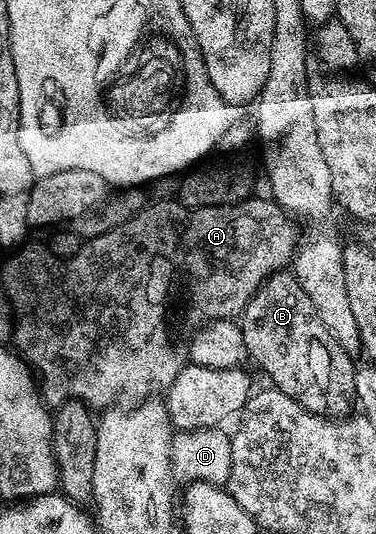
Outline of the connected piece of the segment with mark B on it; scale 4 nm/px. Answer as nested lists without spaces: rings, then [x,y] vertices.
[[[294,273],[270,274],[260,284],[242,312],[241,327],[248,359],[252,363],[255,361],[267,373],[267,378],[271,381],[268,383],[274,389],[285,392],[285,396],[297,400],[301,408],[322,418],[346,418],[352,413],[356,405],[353,388],[356,363],[352,355],[346,354],[341,344],[337,344],[337,340],[329,336],[325,324],[321,324],[321,316],[317,316],[317,308],[313,308],[313,300],[305,296],[305,288],[297,284]]]

